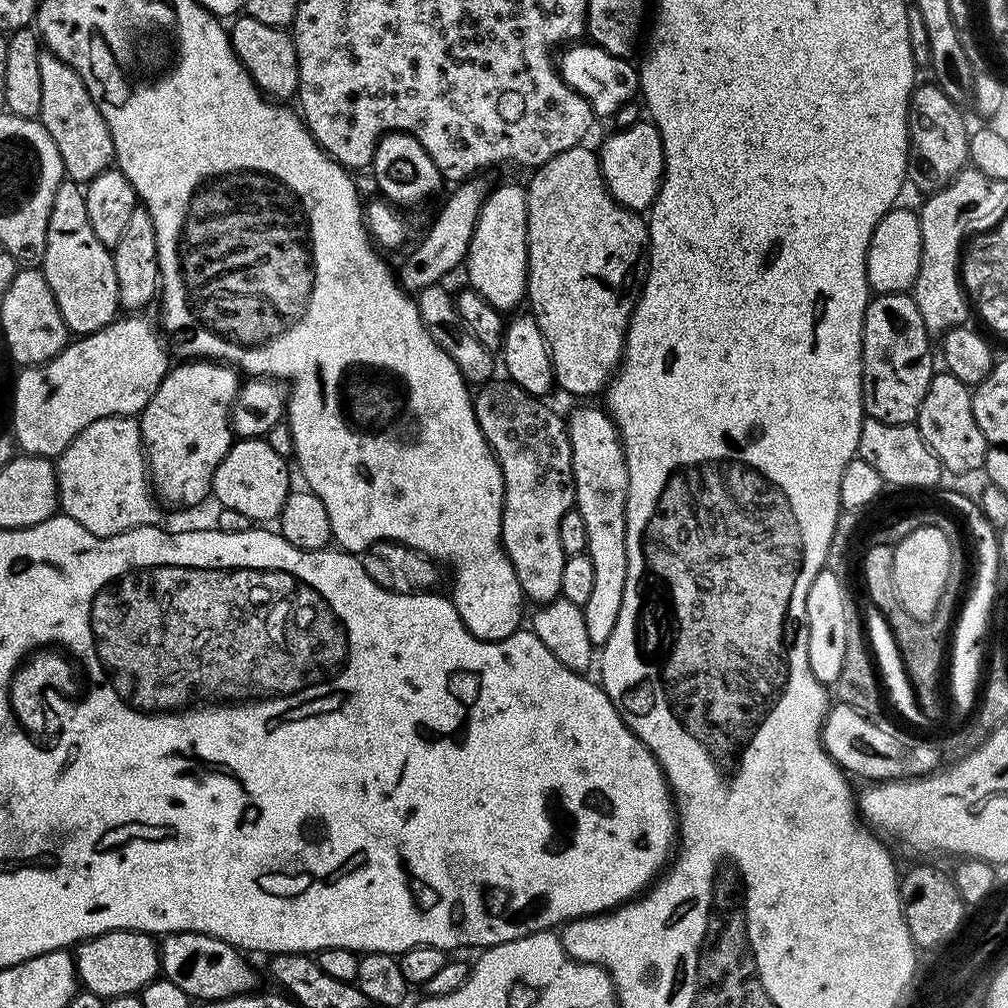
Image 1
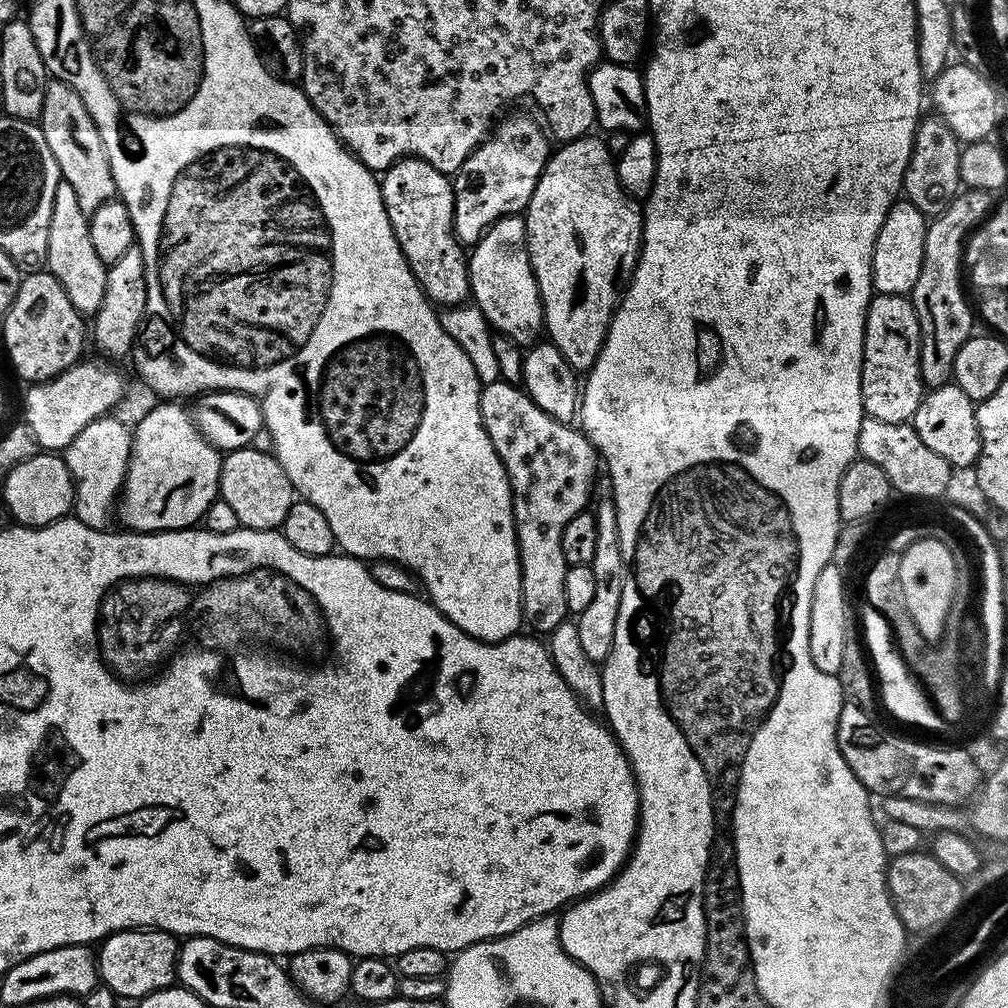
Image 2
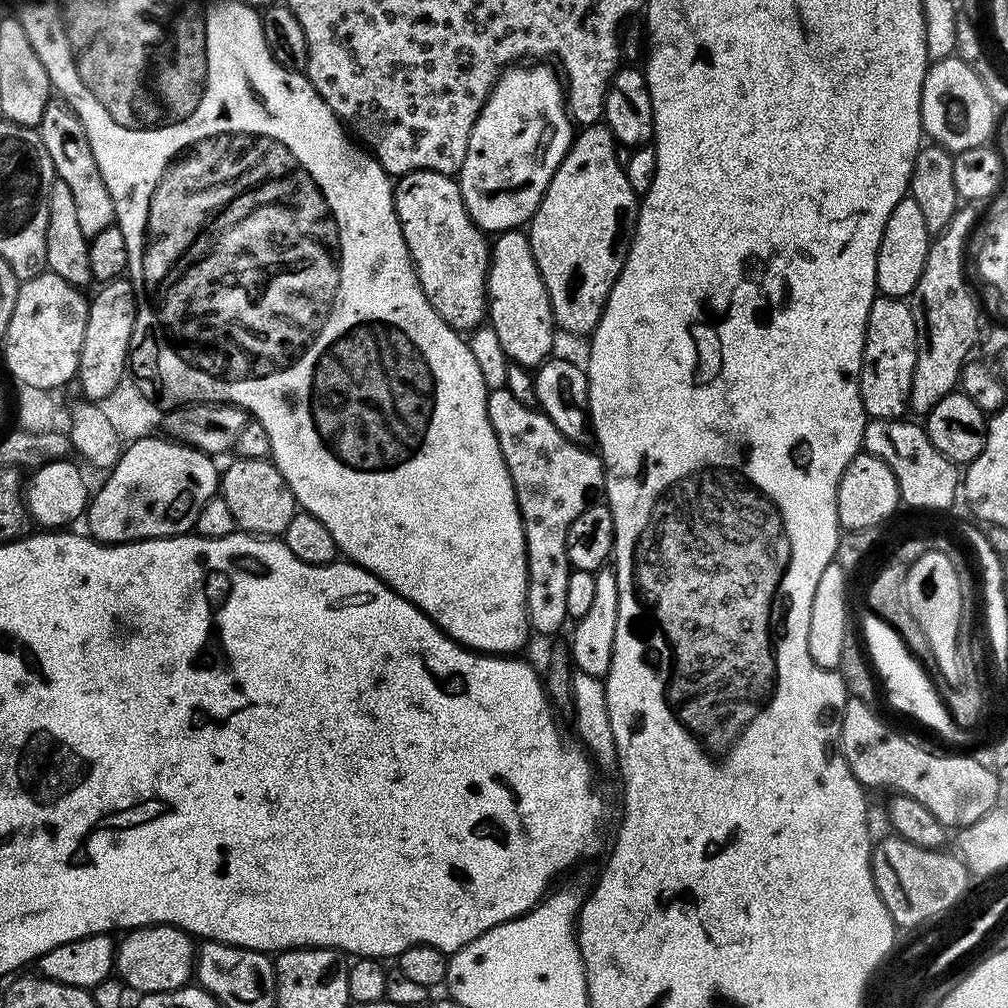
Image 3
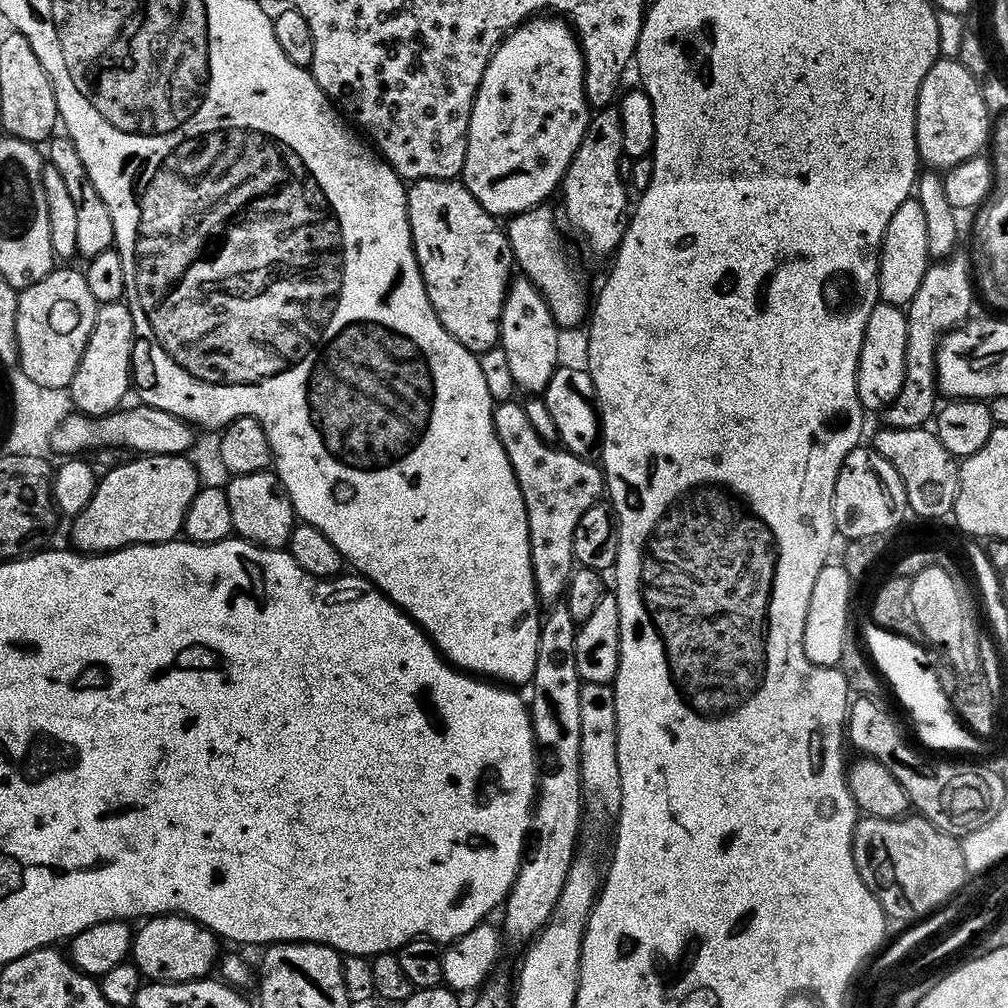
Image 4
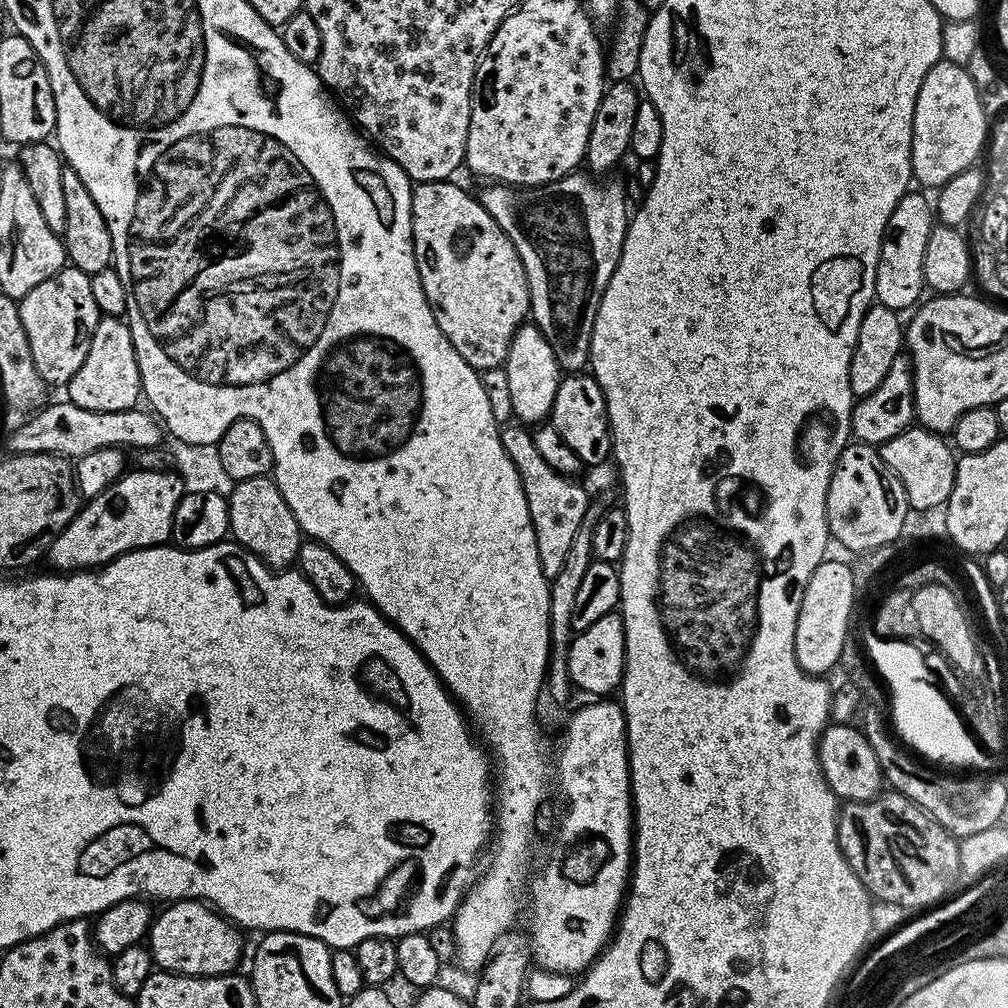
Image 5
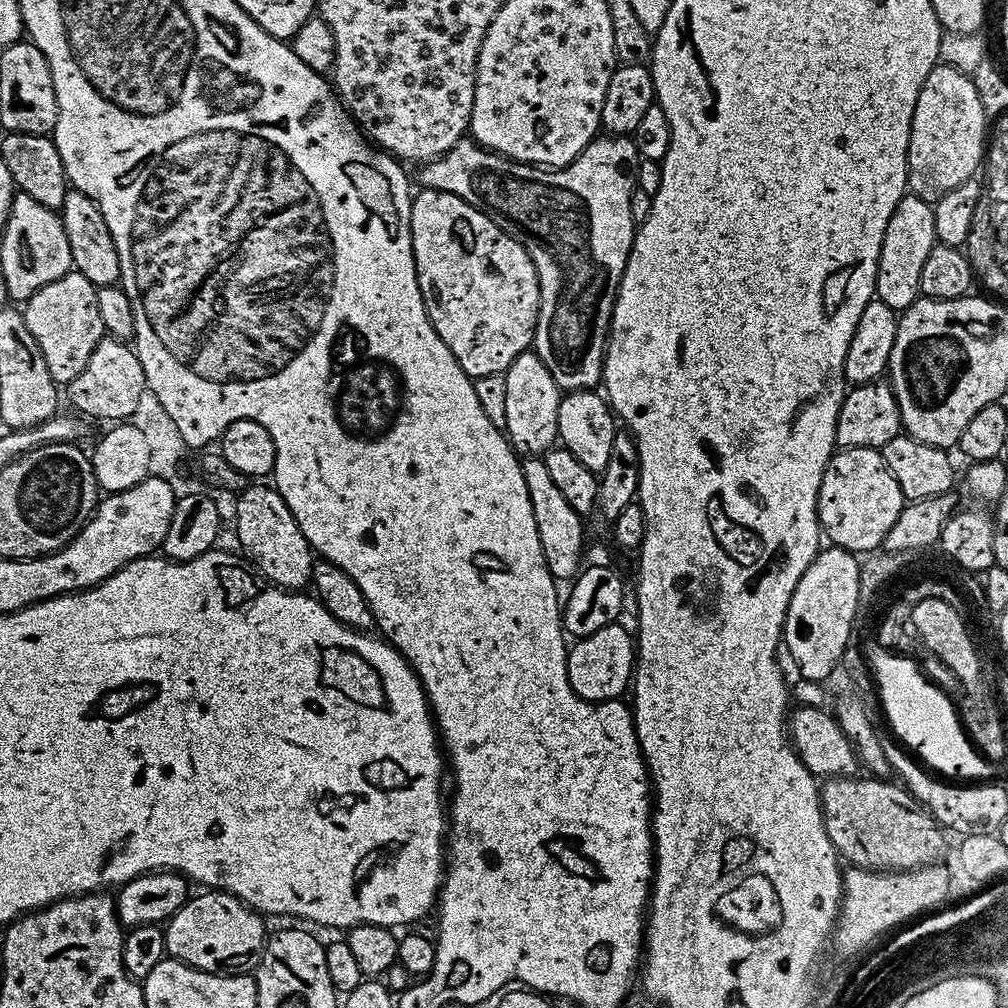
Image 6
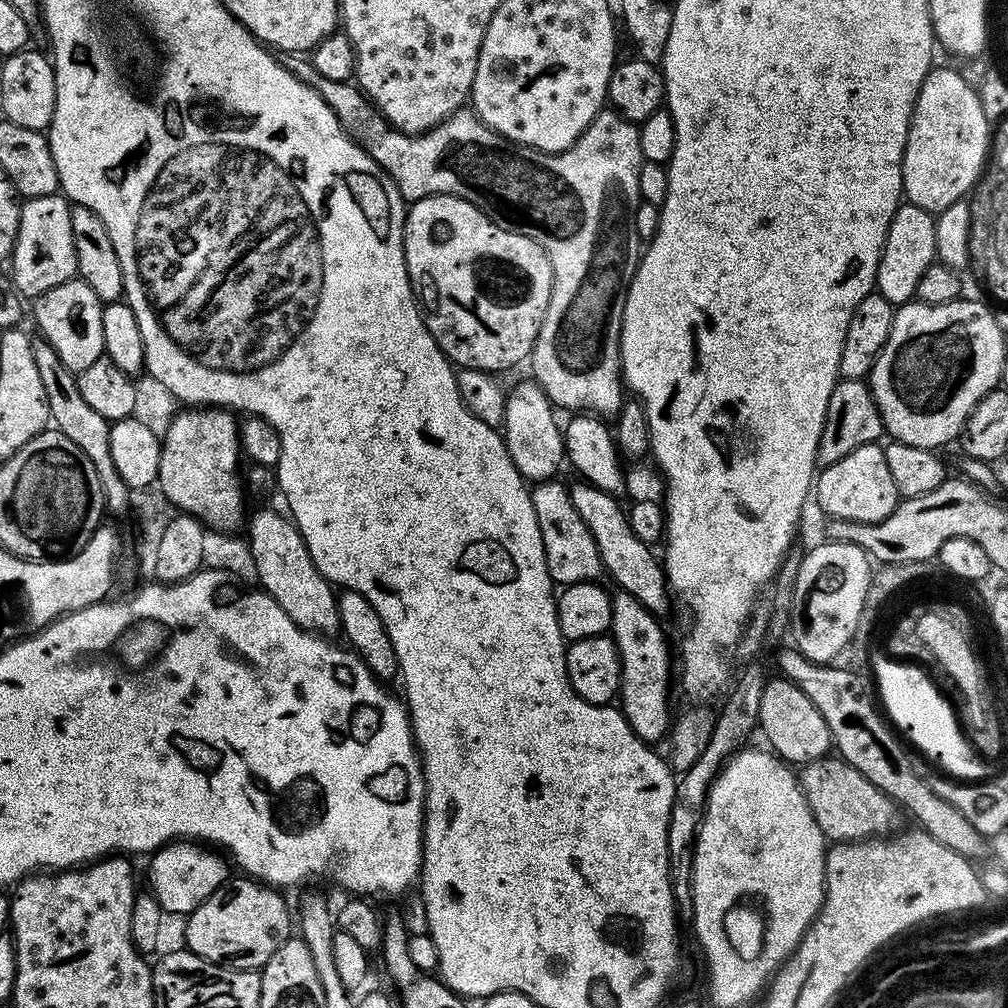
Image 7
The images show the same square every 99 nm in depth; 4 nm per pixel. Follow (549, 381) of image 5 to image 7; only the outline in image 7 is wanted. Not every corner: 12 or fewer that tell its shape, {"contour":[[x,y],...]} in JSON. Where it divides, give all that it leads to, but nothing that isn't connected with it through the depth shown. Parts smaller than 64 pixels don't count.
{"contour":[[535,379],[507,389],[504,445],[525,481],[566,460],[557,409]]}

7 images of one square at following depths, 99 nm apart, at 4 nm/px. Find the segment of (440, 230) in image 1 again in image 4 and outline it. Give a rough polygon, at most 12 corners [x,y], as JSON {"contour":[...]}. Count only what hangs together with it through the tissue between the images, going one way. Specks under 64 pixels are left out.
{"contour":[[537,14],[494,50],[462,183],[543,205],[588,129],[584,52]]}

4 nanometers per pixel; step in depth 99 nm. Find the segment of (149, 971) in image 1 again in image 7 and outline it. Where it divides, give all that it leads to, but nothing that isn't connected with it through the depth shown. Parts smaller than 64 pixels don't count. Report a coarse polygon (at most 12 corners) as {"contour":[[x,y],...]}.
{"contour":[[229,878],[187,913],[187,951],[260,970],[289,939],[281,893]]}

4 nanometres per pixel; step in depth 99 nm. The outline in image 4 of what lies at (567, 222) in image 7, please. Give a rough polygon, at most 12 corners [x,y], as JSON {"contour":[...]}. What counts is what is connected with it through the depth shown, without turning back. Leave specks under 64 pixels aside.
{"contour":[[548,206],[506,224],[515,267],[561,329],[585,323],[590,292]]}

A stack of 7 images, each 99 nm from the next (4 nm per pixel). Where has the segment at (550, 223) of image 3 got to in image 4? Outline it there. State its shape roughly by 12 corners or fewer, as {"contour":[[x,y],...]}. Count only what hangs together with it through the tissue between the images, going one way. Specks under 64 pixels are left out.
{"contour":[[601,108],[564,171],[564,216],[596,252],[624,237],[620,109]]}

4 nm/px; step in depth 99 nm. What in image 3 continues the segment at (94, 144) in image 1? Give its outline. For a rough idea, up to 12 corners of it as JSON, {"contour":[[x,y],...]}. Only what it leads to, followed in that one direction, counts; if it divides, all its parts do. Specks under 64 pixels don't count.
{"contour":[[56,98],[38,131],[82,234],[115,225],[82,118]]}

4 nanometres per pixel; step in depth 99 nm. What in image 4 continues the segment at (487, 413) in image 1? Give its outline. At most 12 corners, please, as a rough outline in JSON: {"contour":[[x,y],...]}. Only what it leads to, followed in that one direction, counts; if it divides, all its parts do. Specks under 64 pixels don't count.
{"contour":[[519,403],[492,421],[526,506],[541,605],[567,593],[574,530],[605,495],[592,460],[538,438]]}

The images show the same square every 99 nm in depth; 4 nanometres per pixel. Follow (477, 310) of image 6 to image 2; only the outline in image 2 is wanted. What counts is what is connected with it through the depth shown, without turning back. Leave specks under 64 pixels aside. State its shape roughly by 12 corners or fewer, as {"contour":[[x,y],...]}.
{"contour":[[405,156],[380,180],[394,238],[433,302],[469,299],[452,180]]}

